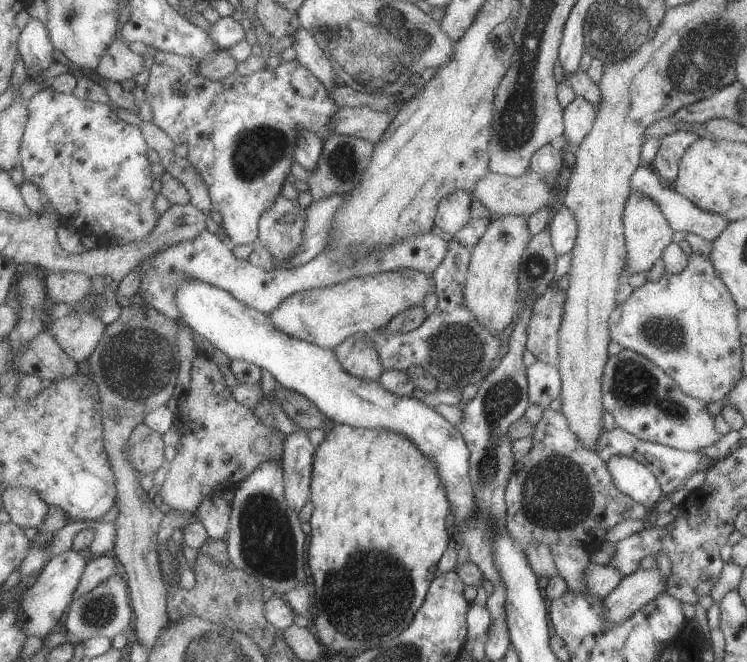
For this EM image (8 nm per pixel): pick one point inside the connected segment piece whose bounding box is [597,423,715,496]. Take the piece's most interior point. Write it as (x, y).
(672, 467)

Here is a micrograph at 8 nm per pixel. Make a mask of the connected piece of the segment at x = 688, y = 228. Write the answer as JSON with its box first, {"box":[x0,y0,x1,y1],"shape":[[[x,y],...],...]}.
{"box":[631,166,729,242],"shape":[[[640,166],[634,171],[634,174],[631,176],[631,188],[634,191],[643,192],[650,199],[657,202],[674,232],[681,230],[684,232],[694,232],[694,234],[702,236],[704,240],[712,242],[728,226],[729,222],[726,218],[698,208],[693,202],[690,202],[685,196],[674,190],[671,185],[665,183],[651,166]]]}

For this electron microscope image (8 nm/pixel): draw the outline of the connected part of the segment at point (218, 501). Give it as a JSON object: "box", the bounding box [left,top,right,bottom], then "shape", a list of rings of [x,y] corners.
{"box":[196,495,233,540],"shape":[[[216,495],[204,500],[196,515],[207,526],[212,539],[222,540],[231,532],[233,512],[233,505]]]}

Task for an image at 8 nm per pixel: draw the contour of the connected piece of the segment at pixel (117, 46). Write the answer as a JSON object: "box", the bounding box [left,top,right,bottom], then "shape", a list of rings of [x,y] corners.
{"box":[97,38,147,82],"shape":[[[116,38],[108,48],[97,72],[106,80],[126,82],[136,78],[144,70],[146,57],[147,55],[136,54],[125,38]]]}

